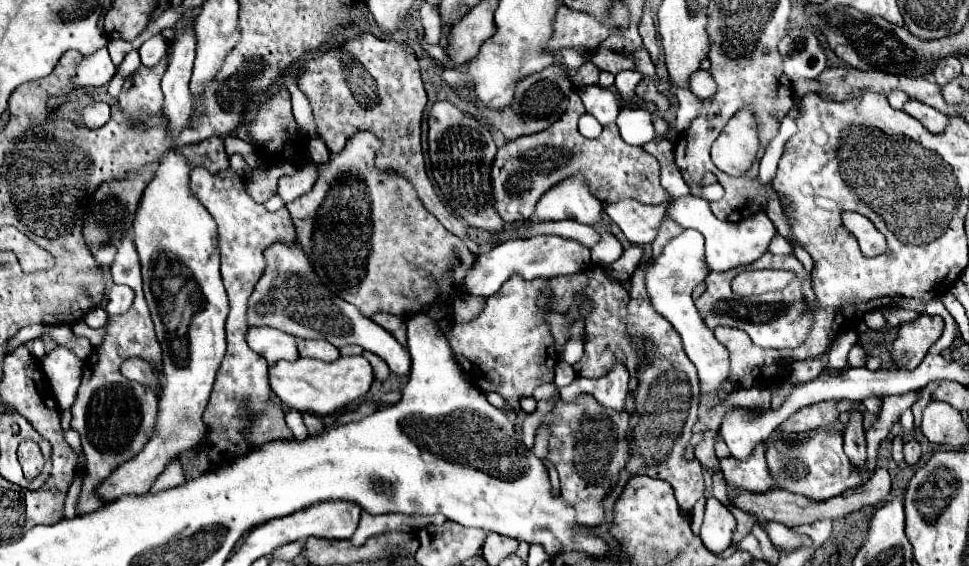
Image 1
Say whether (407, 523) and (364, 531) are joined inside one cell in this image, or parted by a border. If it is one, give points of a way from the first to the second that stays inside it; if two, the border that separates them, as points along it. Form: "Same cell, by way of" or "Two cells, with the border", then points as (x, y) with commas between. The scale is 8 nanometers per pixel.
Same cell, by way of (382, 520)

